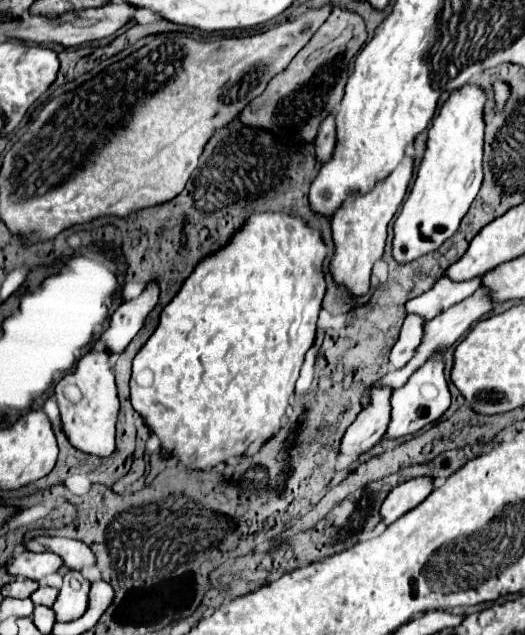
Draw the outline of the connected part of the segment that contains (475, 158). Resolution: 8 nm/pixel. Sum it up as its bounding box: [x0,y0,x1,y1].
[394,85,486,261]

